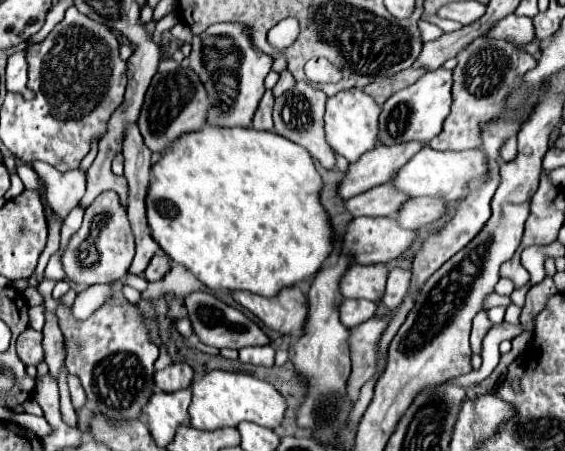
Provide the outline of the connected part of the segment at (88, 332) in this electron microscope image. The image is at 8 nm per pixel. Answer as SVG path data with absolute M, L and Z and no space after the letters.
M113 282L109 300L87 320L75 320L71 306L57 308L59 328L67 342L65 366L69 374L79 376L93 412L101 412L109 422L141 418L143 404L147 404L153 394L153 364L159 356L157 344L149 338L143 312L125 300L121 288L123 282Z

